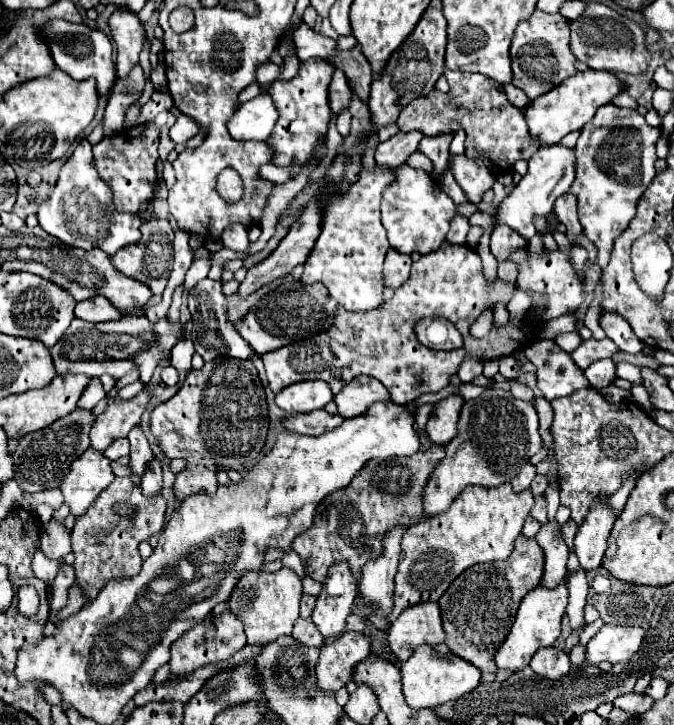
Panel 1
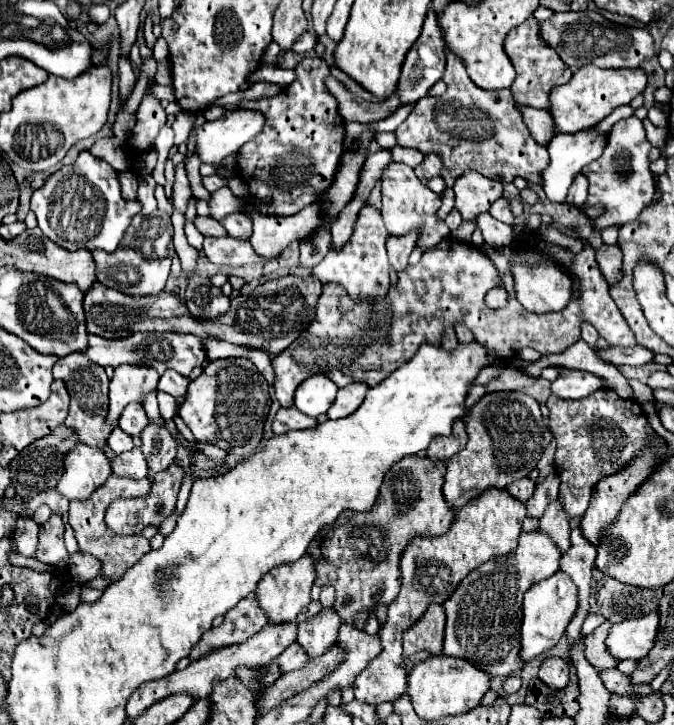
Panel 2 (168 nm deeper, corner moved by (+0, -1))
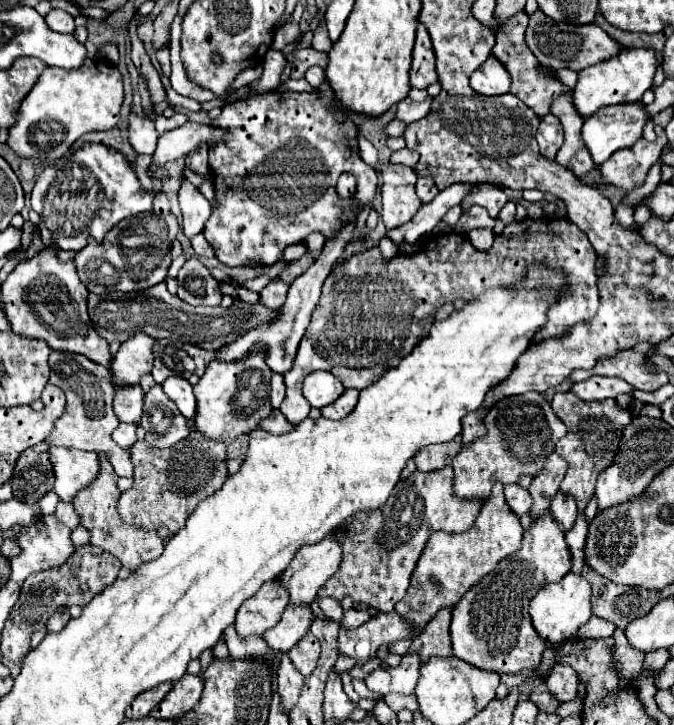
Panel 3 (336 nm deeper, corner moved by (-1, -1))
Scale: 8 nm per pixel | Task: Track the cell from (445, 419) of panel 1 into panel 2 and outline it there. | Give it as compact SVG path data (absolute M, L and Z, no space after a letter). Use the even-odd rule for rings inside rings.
M457 421L453 425L453 433L449 437L437 437L431 441L431 445L427 449L427 457L433 461L445 461L445 459L453 457L455 453L459 453L465 447L465 441L467 441L465 423Z

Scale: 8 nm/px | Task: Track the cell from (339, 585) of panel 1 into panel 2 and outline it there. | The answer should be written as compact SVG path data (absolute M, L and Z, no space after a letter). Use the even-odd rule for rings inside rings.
M323 609L321 615L299 625L297 643L305 649L307 657L313 659L323 655L337 641L339 623L341 619L337 617L335 609Z

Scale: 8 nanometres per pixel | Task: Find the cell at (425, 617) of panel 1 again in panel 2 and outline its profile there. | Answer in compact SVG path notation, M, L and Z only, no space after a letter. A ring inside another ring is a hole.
M431 605L427 613L405 631L403 635L403 655L413 655L417 651L429 651L439 655L443 651L443 631L445 631L445 611L443 605Z

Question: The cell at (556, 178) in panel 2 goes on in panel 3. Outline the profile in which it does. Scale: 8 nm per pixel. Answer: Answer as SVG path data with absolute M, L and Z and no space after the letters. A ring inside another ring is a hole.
M614 105L602 109L598 117L590 117L582 125L582 141L592 155L594 163L604 163L616 149L634 145L642 137L642 127L648 115L638 105Z

